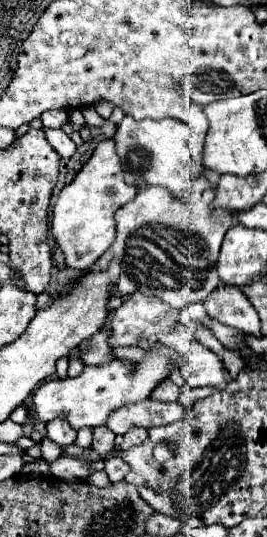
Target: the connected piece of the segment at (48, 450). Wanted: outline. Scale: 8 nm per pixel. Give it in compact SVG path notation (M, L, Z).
M44 437L44 439L42 439L40 447L42 447L42 459L46 459L48 463L56 461L56 459L62 455L62 447L60 447L60 445L56 445L56 443L52 443L48 437Z

